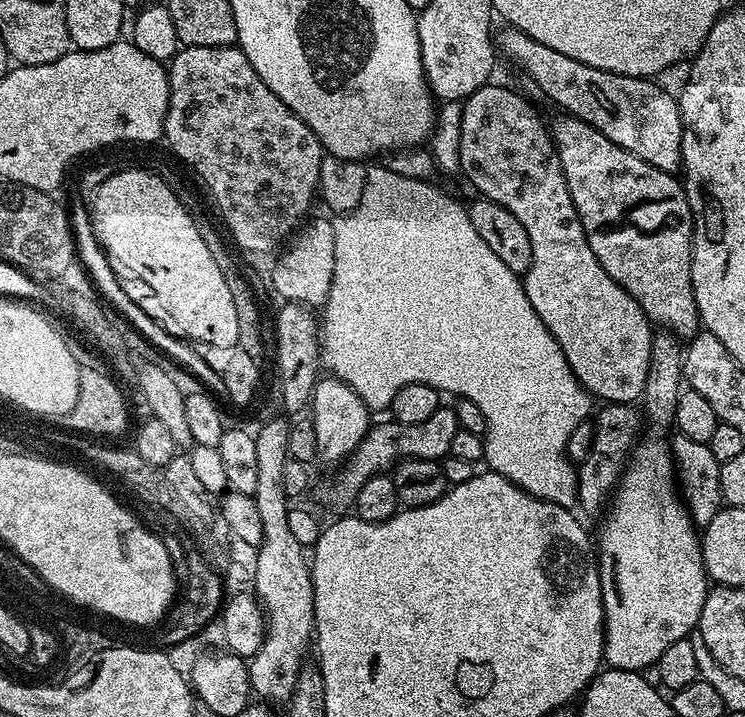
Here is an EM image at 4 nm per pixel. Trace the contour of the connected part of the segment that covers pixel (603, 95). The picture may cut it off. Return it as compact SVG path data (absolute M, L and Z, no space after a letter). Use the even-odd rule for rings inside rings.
M504 26L495 33L494 43L499 51L513 60L534 83L540 87L544 96L549 96L554 103L569 116L577 116L594 130L606 134L610 142L614 142L622 150L650 162L650 166L658 166L663 172L679 173L682 168L682 118L677 97L672 96L664 88L656 85L657 81L643 76L623 76L606 70L598 70L594 66L586 66L582 62L574 62L574 58L566 58L566 54L558 54L558 50L550 50L550 46L542 46L542 42L534 42L530 34L511 26Z

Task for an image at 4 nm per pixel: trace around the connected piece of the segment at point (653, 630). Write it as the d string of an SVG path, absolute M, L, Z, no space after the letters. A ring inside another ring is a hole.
M639 437L602 519L594 551L602 582L604 664L643 673L662 658L666 646L697 631L710 587L702 536L678 487L667 439Z

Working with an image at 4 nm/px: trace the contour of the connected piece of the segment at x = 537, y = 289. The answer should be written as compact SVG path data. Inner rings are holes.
M489 82L470 94L463 106L458 167L468 175L469 182L481 197L505 207L522 222L533 250L533 262L522 279L526 298L530 298L530 306L534 306L534 314L542 318L562 354L566 354L566 362L576 380L589 394L600 402L635 405L636 399L644 396L652 361L650 350L654 328L642 306L638 306L632 295L602 270L602 262L594 258L594 250L590 250L590 242L582 230L578 210L574 210L564 171L556 157L549 125L546 120L544 124L526 97L508 88L499 88L496 82Z

